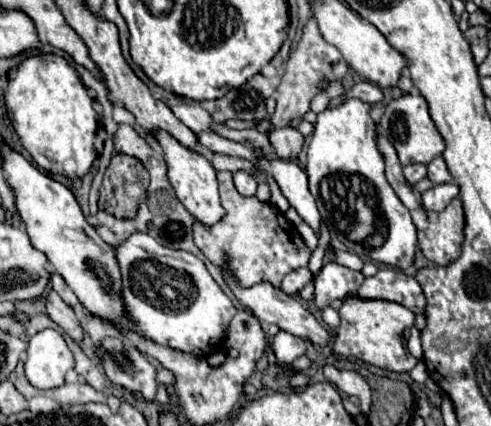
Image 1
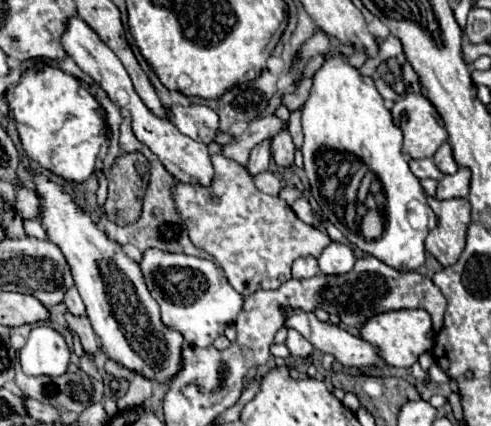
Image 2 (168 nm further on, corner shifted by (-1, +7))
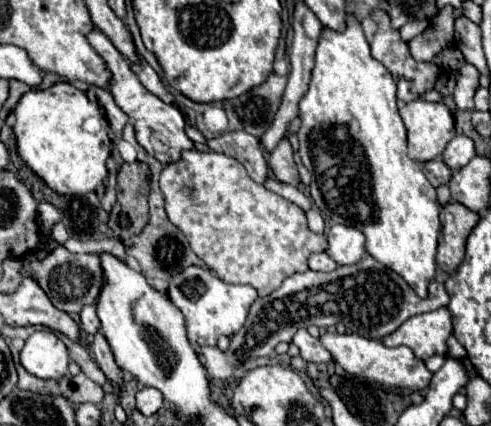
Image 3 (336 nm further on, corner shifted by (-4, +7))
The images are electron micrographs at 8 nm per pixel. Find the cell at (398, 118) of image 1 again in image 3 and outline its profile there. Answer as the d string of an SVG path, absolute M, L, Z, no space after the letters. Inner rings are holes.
M412 100L400 108L408 130L408 156L428 162L440 156L454 136L454 118L444 102Z

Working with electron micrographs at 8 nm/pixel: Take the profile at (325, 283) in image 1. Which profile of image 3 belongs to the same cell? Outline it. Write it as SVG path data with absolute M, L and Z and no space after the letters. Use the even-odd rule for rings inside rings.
M336 224L328 232L328 250L326 254L338 264L356 264L364 254L364 234L356 228L344 228L342 224Z

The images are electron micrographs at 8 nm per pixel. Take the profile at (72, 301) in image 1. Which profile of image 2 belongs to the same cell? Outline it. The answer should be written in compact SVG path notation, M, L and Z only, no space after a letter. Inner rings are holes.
M75 288L67 290L67 294L65 294L65 306L69 308L69 312L71 312L73 316L87 316L85 304L83 304L83 300L79 298L79 292L77 292Z

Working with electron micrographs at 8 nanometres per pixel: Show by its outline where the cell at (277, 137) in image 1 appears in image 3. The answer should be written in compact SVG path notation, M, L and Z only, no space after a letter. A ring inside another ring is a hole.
M288 138L280 140L276 150L270 154L268 164L280 182L292 184L292 186L300 184L300 176L298 176L296 164L294 164L294 158L292 158L292 146L290 146Z

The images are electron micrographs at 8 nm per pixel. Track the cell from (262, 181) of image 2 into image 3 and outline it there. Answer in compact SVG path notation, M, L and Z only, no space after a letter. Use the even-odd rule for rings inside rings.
M244 130L224 132L224 134L208 140L208 146L214 152L222 152L222 154L236 158L246 168L248 176L254 182L264 184L264 180L268 178L270 168L264 158L264 152L260 150L260 142L256 136L252 136Z

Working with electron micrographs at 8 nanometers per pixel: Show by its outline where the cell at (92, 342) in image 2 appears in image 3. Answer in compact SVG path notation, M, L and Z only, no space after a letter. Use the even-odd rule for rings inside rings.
M100 332L94 334L94 342L90 344L90 350L94 354L94 360L96 364L102 368L102 372L110 378L110 382L114 382L114 386L120 386L122 384L122 370L116 366L114 362L114 356L110 352L110 346L108 342L104 340L104 336Z

